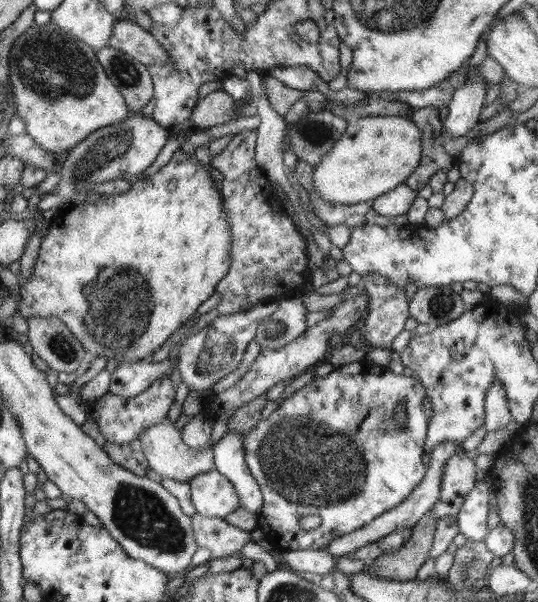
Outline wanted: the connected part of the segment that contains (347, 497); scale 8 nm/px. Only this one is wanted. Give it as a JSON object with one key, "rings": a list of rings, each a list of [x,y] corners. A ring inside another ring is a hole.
{"rings":[[[363,360],[363,362],[347,363],[339,368],[333,368],[333,370],[325,376],[319,377],[314,375],[313,380],[309,384],[298,389],[290,398],[283,401],[268,419],[261,419],[258,425],[243,437],[243,443],[244,459],[248,471],[250,471],[250,474],[256,479],[262,492],[263,504],[257,513],[257,527],[264,532],[266,542],[278,550],[324,550],[328,548],[328,544],[330,544],[332,540],[342,535],[347,535],[355,529],[370,523],[377,515],[382,515],[385,511],[389,511],[389,509],[402,503],[408,495],[410,495],[410,492],[414,490],[414,487],[424,479],[424,475],[426,475],[426,467],[424,463],[422,463],[429,423],[422,406],[425,396],[425,387],[415,374],[409,377],[404,376],[404,374],[396,375],[389,367],[380,367],[368,360]],[[400,402],[404,402],[404,406],[406,406],[406,418],[408,418],[406,419],[406,429],[400,429],[398,423],[394,421],[394,410],[396,410]],[[371,413],[375,415],[375,423],[383,421],[383,419],[386,421],[383,433],[372,431],[368,437],[364,439],[364,442],[360,444],[350,441],[349,425],[361,422],[362,419],[365,418],[365,415],[370,416]],[[305,515],[318,516],[321,519],[321,524],[312,531],[302,529],[299,526],[298,520]]]}

